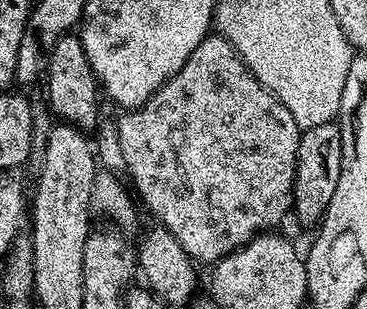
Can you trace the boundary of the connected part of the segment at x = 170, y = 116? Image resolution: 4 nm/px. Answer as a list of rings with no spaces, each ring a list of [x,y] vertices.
[[[210,34],[202,42],[198,42],[194,54],[186,58],[186,66],[174,74],[163,84],[160,89],[149,98],[140,108],[133,108],[123,113],[124,117],[119,118],[116,125],[118,138],[121,140],[122,155],[125,158],[126,176],[132,179],[131,187],[136,187],[135,195],[140,195],[139,203],[149,208],[158,221],[158,224],[165,227],[178,240],[178,245],[186,252],[189,258],[197,265],[215,265],[216,261],[224,256],[229,256],[234,250],[238,250],[243,244],[248,244],[253,237],[261,232],[272,230],[275,224],[284,220],[284,215],[289,215],[292,207],[292,187],[296,177],[296,159],[298,158],[298,142],[300,141],[301,128],[298,122],[294,122],[294,114],[274,98],[264,87],[257,82],[249,72],[242,58],[234,50],[234,46],[227,38],[219,34]]]

